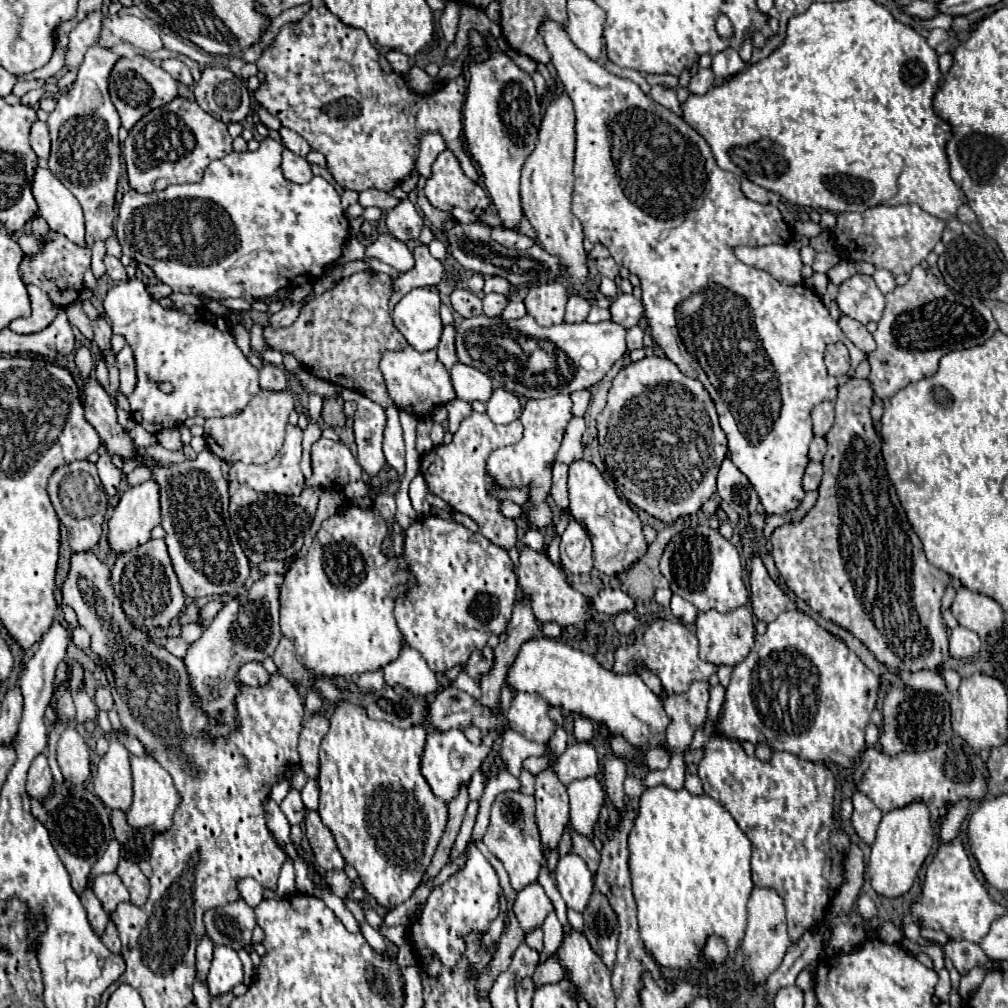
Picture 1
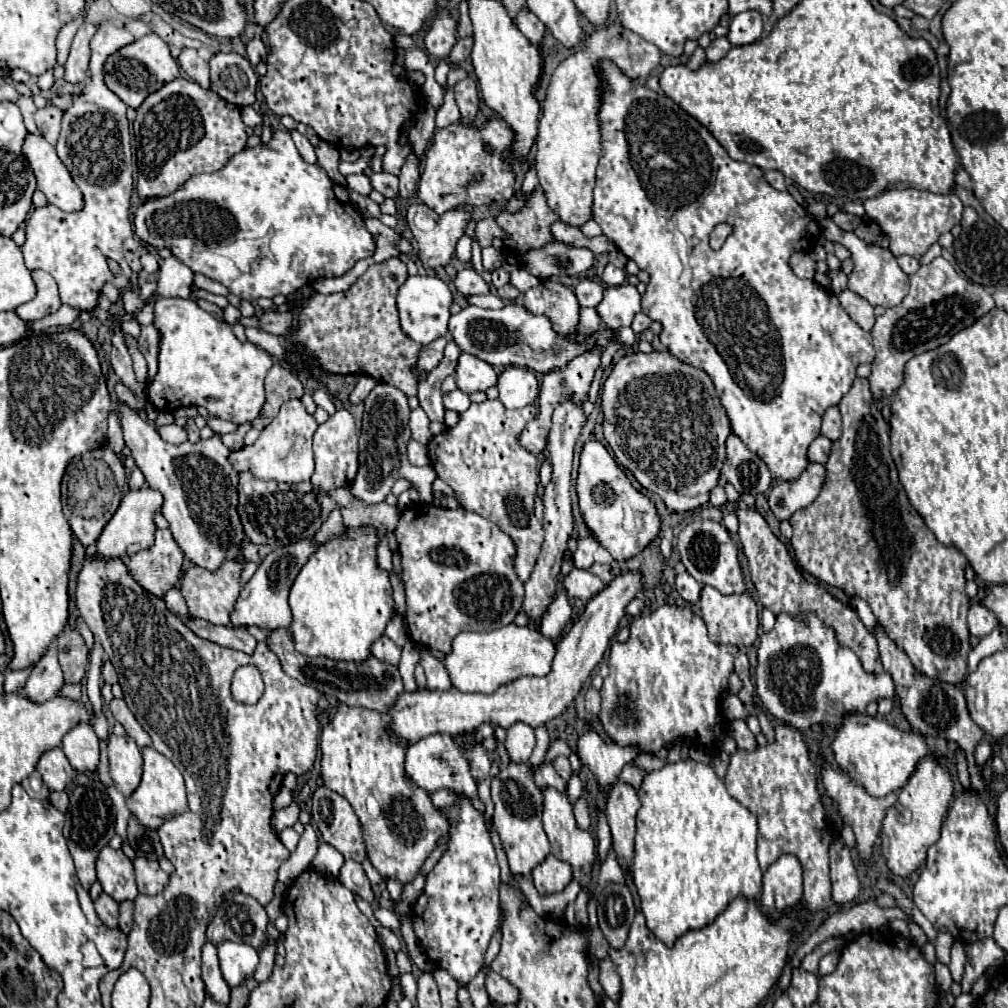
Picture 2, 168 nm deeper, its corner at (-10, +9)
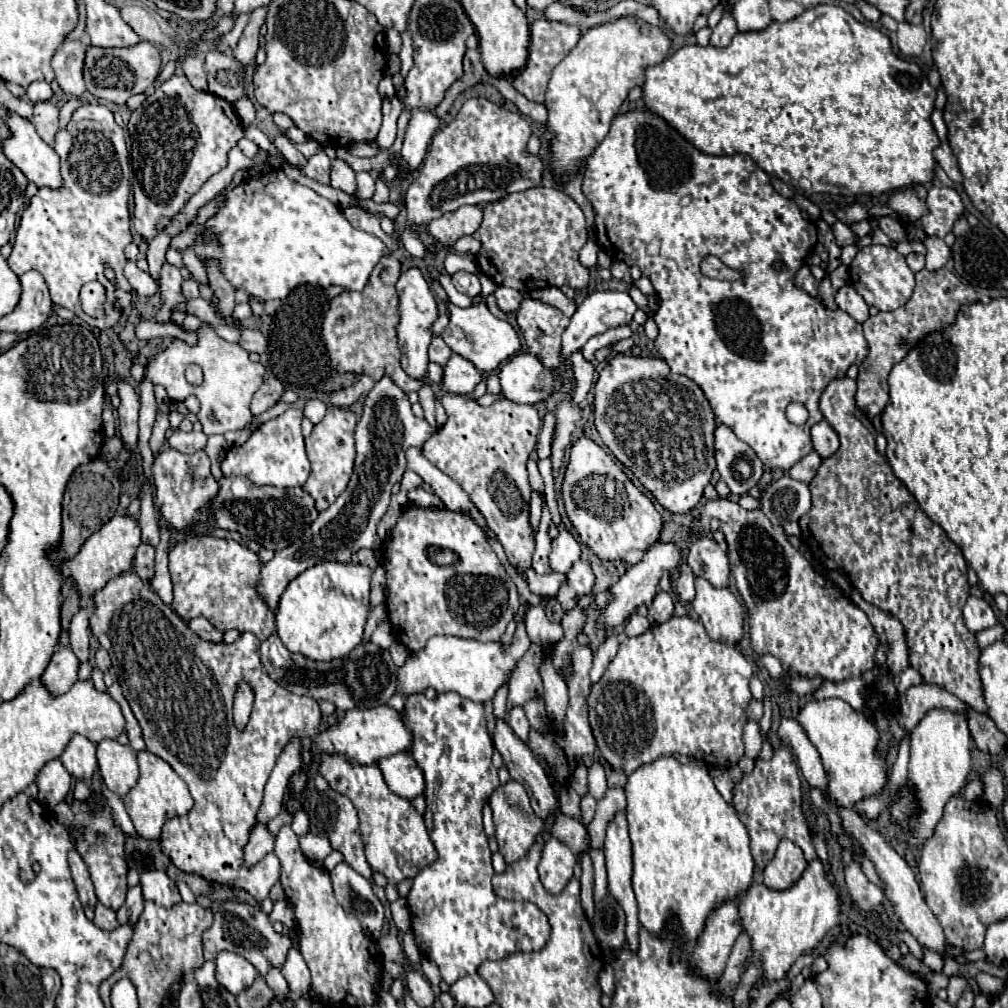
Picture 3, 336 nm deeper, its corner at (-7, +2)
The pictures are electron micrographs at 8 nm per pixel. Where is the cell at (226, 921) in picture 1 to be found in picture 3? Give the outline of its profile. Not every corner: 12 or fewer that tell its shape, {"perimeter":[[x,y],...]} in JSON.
{"perimeter":[[223,904],[203,956],[229,950],[259,974],[283,968],[293,942],[263,910]]}

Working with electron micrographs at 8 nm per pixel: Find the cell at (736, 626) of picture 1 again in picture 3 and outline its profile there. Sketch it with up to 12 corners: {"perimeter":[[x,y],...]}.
{"perimeter":[[695,578],[693,610],[721,642],[743,636],[743,608],[727,588]]}

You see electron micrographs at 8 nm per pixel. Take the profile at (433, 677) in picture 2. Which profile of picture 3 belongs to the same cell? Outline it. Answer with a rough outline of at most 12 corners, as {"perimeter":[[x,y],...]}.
{"perimeter":[[413,694],[405,750],[435,784],[439,858],[407,894],[453,984],[551,926],[493,892],[481,810],[499,786],[483,704]]}

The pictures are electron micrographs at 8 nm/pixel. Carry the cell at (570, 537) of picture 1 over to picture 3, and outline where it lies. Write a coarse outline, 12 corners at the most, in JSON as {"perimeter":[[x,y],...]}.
{"perimeter":[[577,560],[559,588],[563,610],[591,596],[595,576],[589,562]]}

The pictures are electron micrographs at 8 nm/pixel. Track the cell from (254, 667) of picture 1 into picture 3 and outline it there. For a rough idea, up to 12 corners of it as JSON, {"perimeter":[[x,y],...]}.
{"perimeter":[[205,618],[189,620],[199,638],[221,642],[223,632],[215,630]]}

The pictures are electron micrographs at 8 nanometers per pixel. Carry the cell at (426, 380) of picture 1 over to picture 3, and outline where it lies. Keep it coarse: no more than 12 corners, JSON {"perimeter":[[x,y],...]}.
{"perimeter":[[441,336],[429,344],[429,360],[445,366],[451,348]]}

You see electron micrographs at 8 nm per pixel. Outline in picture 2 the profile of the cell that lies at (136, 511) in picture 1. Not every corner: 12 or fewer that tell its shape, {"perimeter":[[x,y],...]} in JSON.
{"perimeter":[[128,491],[96,541],[100,559],[154,545],[162,493]]}

